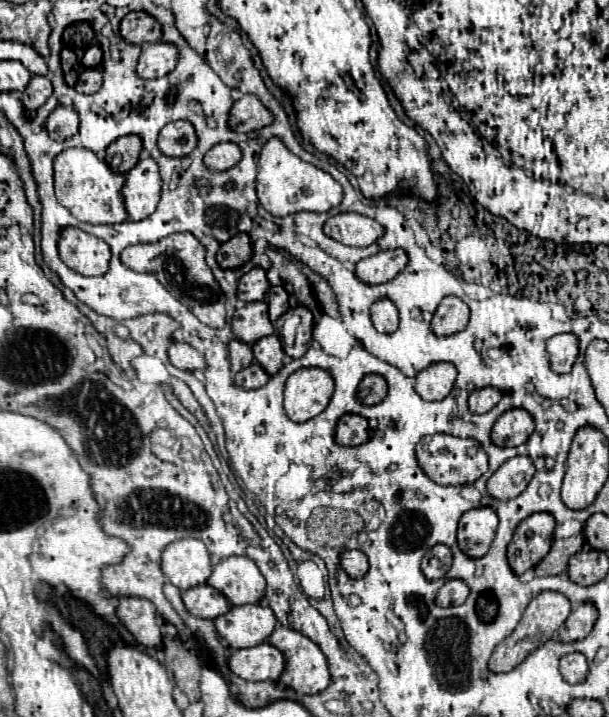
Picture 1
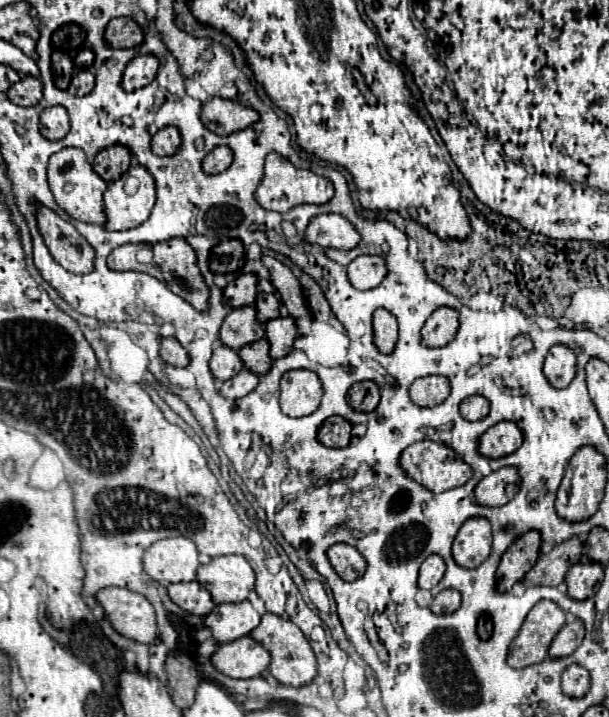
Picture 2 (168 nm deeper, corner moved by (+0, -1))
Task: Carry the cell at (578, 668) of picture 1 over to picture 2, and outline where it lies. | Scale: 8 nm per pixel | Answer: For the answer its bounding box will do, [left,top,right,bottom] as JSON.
[562,663,590,697]

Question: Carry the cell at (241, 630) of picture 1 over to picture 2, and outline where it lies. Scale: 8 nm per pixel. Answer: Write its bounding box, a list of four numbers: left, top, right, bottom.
[206,601,262,643]

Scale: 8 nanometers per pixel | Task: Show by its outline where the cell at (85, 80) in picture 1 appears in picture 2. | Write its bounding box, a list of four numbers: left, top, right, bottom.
[68,69,94,97]

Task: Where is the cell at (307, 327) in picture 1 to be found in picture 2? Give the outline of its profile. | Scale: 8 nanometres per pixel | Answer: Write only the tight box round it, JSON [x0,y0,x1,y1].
[266,317,298,359]

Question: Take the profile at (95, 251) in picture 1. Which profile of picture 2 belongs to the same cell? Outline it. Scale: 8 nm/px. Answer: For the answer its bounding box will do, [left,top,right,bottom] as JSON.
[38,207,96,273]

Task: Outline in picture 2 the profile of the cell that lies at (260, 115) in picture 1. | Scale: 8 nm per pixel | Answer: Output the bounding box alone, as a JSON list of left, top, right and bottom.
[202,97,260,135]

